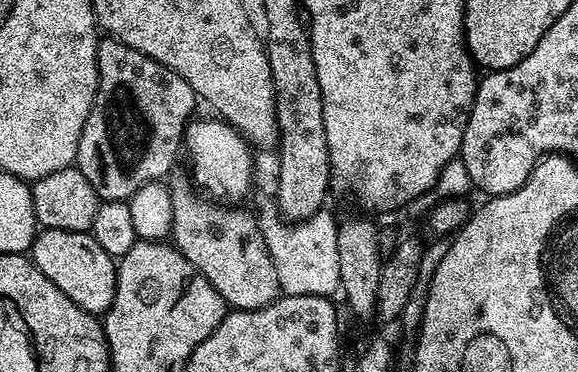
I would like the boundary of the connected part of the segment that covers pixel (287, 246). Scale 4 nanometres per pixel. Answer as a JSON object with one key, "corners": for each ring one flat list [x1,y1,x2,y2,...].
{"corners":[[267,197,259,204,257,219,266,248,273,259,280,291,291,296,331,296,340,287,340,254,337,252,337,220,322,208,310,219,293,225,279,211,274,199]]}

